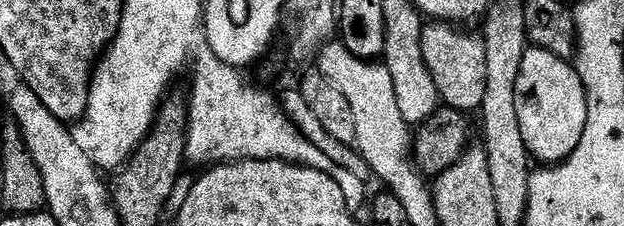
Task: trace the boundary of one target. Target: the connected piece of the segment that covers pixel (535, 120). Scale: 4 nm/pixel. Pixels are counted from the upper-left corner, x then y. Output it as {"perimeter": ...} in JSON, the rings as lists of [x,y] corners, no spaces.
{"perimeter":[[[526,49],[519,83],[515,83],[515,111],[519,111],[519,131],[523,131],[523,143],[534,162],[566,161],[579,147],[583,127],[587,127],[587,95],[581,76],[564,57],[546,49]]]}

